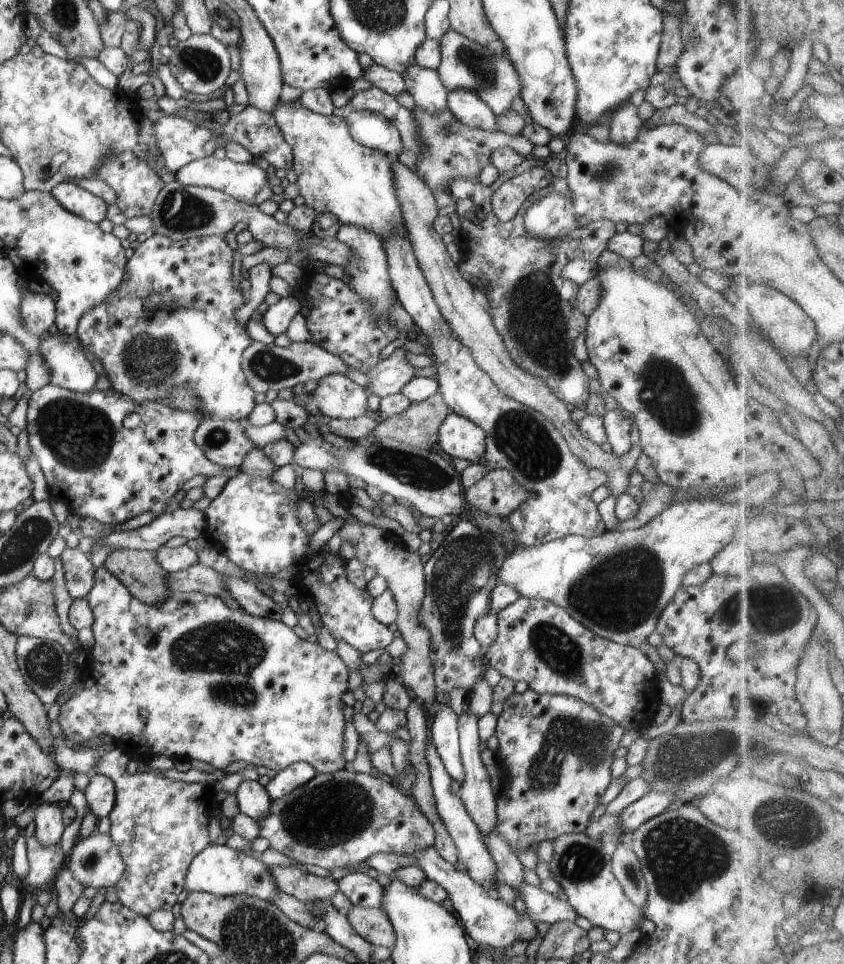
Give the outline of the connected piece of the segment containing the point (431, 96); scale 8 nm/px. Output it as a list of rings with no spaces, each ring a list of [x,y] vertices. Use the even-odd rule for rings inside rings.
[[[411,62],[401,74],[406,88],[416,106],[434,112],[447,106],[447,92],[449,91],[441,81],[437,69],[421,67]]]

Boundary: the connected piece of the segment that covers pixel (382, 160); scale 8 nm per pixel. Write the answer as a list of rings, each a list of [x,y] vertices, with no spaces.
[[[279,100],[277,107],[271,114],[281,130],[282,136],[291,146],[293,152],[293,169],[298,175],[297,185],[299,195],[305,204],[317,213],[330,213],[340,220],[341,224],[363,226],[370,229],[382,240],[390,231],[395,231],[403,224],[402,209],[397,194],[391,158],[389,153],[383,153],[356,142],[349,131],[349,124],[345,117],[336,115],[324,116],[308,110],[299,100],[282,103]]]

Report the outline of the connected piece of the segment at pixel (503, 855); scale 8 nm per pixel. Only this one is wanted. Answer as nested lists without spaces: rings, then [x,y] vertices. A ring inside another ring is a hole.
[[[496,828],[490,833],[490,836],[487,836],[485,845],[498,868],[500,880],[504,880],[516,892],[516,888],[524,882],[524,868],[518,856]]]

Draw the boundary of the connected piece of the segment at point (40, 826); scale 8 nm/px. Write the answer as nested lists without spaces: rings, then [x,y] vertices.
[[[43,804],[34,814],[34,826],[36,826],[33,835],[39,840],[41,845],[49,847],[61,842],[63,832],[65,831],[64,821],[61,815],[61,804]]]

